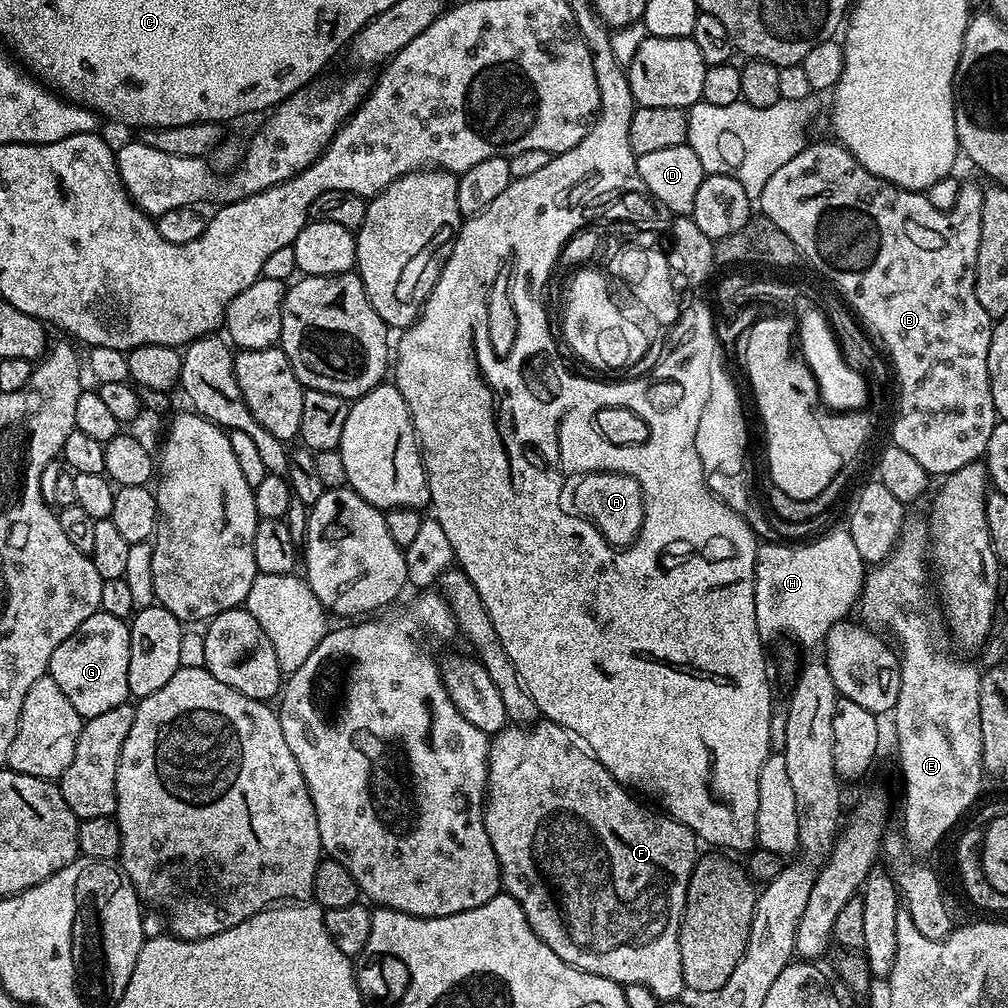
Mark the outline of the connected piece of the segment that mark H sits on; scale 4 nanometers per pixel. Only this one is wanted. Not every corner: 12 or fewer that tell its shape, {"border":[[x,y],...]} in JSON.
{"border":[[854,538],[756,546],[760,639],[804,648],[857,607]]}

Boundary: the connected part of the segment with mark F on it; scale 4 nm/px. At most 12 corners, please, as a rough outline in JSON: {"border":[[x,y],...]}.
{"border":[[552,720],[488,745],[503,891],[583,972],[686,992],[698,837]]}

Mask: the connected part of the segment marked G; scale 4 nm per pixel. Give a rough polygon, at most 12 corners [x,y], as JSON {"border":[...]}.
{"border":[[95,612],[47,675],[85,720],[129,703],[130,624]]}

